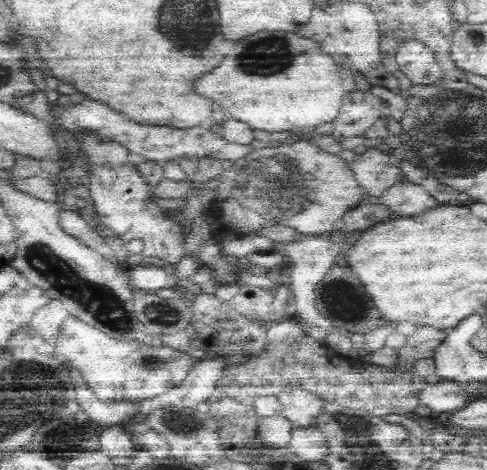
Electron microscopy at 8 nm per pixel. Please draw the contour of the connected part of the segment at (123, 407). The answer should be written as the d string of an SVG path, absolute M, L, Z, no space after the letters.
M70 368L76 384L76 396L82 406L82 412L89 416L89 419L96 424L112 427L113 425L124 424L141 414L142 401L104 401L96 396L89 384L82 376L78 368Z

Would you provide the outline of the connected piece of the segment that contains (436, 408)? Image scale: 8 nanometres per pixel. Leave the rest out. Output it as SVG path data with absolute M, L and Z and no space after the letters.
M439 381L425 383L417 393L418 404L430 408L431 412L454 412L462 408L469 399L458 383Z

